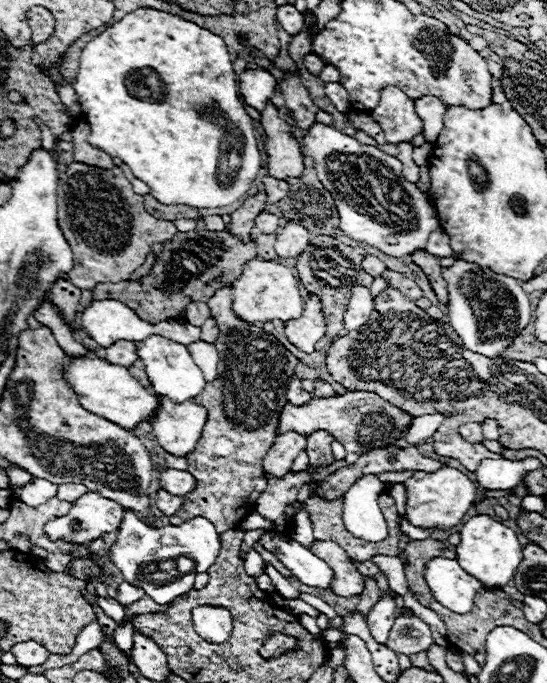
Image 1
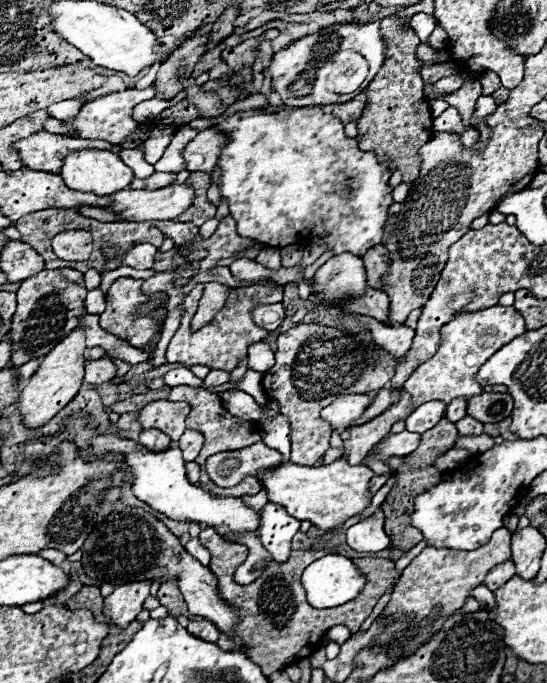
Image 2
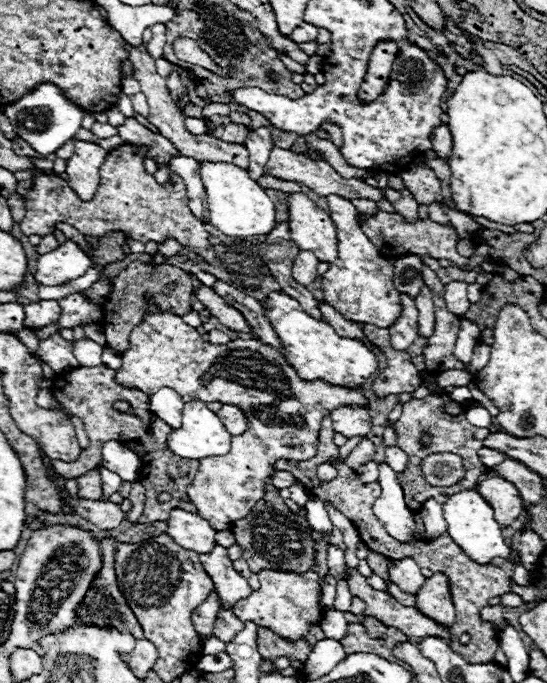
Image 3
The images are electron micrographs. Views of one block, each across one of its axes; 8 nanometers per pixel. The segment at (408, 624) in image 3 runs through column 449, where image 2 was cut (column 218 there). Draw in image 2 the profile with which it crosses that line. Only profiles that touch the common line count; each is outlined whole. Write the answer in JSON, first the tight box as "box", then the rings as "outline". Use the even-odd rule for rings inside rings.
{"box":[186,620,220,642],"outline":[[[192,620],[186,628],[188,628],[188,632],[192,632],[194,636],[198,636],[198,638],[202,638],[202,640],[208,640],[208,642],[216,642],[218,636],[220,636],[216,624],[210,622],[210,620],[198,620],[198,622]]]}

